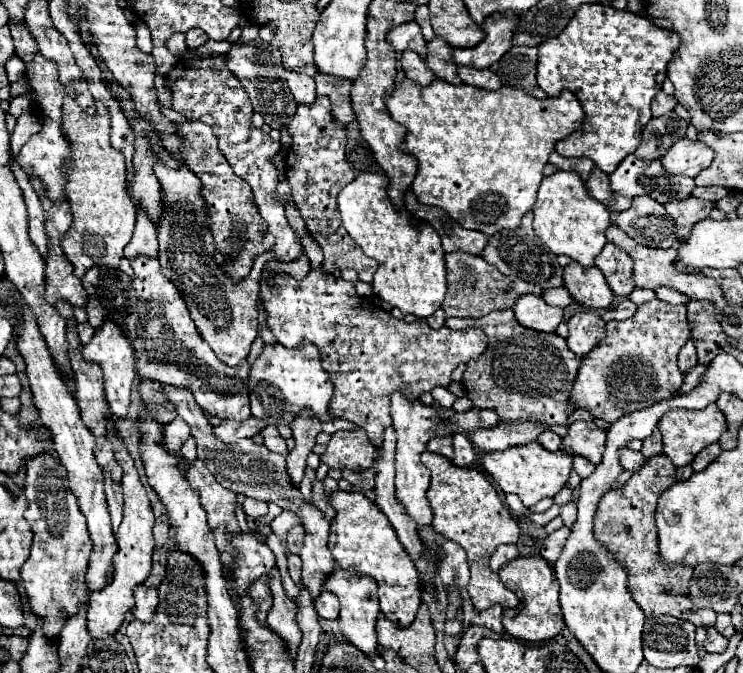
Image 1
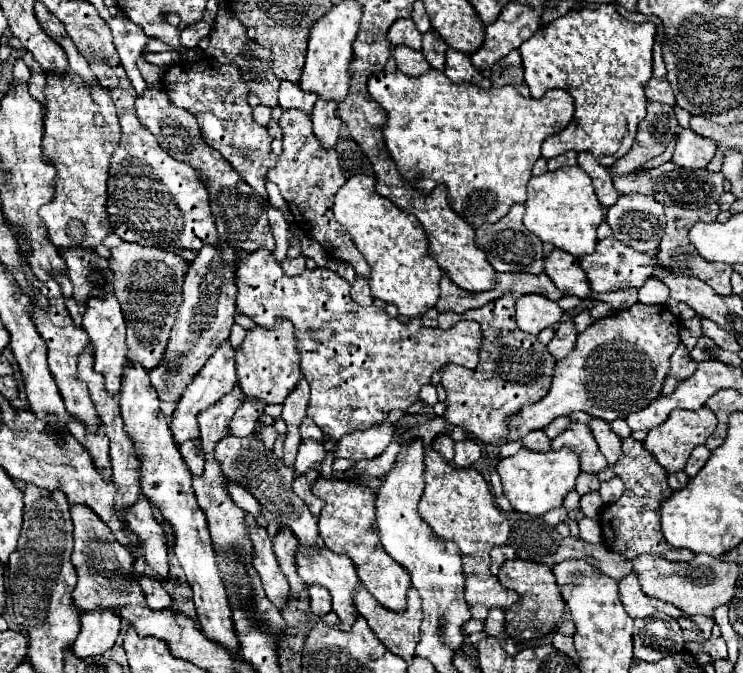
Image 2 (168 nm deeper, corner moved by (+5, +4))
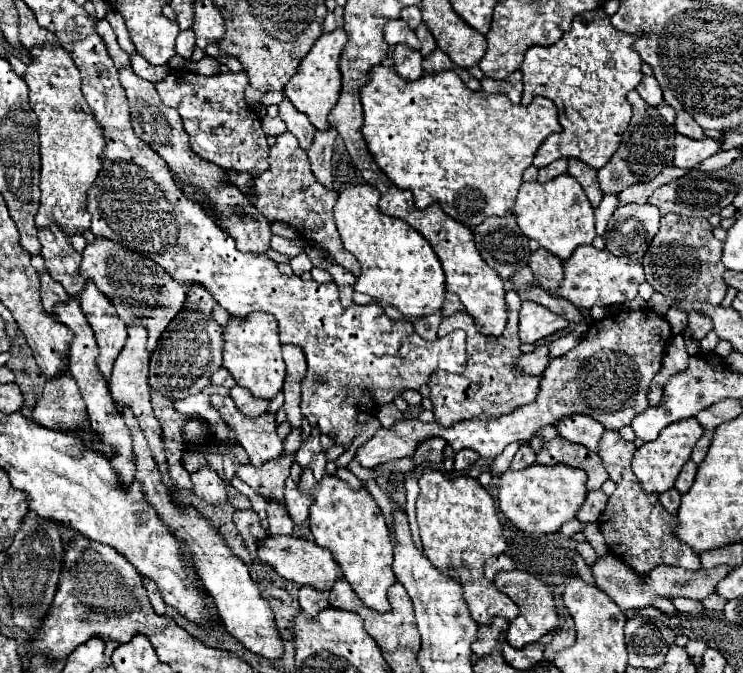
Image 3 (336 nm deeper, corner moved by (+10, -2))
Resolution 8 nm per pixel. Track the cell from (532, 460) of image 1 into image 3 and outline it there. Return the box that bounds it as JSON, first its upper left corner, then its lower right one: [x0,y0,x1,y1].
[499,464,587,536]

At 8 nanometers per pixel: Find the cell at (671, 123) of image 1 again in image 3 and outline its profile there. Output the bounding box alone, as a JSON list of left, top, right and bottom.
[597,90,675,194]

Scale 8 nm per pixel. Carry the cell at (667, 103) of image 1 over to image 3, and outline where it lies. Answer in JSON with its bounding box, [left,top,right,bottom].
[637,76,663,106]

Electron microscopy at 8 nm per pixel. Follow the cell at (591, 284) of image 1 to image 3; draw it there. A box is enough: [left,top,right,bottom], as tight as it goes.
[529,248,563,290]

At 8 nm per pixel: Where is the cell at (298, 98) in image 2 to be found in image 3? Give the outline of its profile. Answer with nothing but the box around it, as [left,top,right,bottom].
[279,98,315,150]

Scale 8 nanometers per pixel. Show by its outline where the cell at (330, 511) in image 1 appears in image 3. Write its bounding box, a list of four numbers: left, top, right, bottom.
[283,478,313,524]

